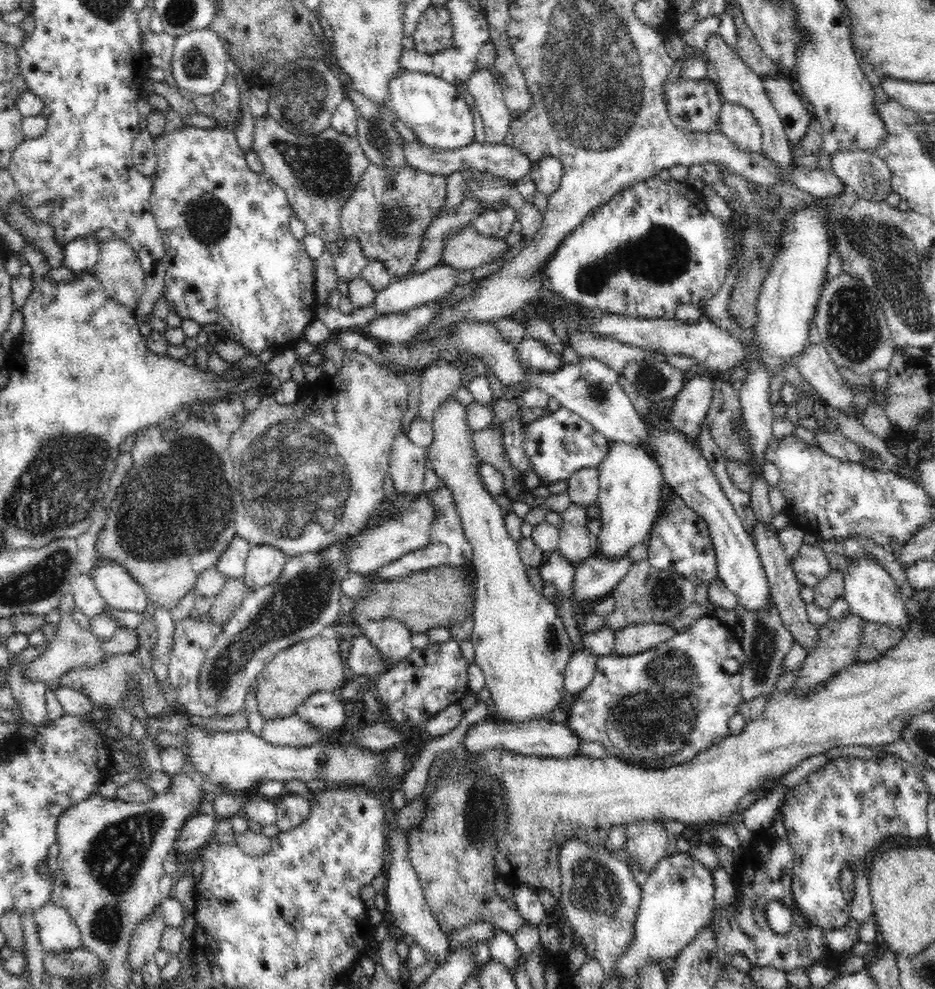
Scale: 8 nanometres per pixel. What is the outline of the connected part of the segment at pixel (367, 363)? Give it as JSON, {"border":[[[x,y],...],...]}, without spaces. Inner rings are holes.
{"border":[[[348,350],[343,356],[340,370],[332,376],[324,375],[313,383],[304,382],[299,386],[299,395],[293,404],[280,405],[272,396],[264,397],[254,412],[249,413],[239,430],[232,436],[230,451],[235,473],[232,480],[232,502],[235,506],[235,532],[250,546],[270,544],[281,550],[287,557],[300,554],[316,554],[330,544],[361,534],[371,520],[372,512],[384,500],[384,476],[390,474],[391,451],[395,439],[401,434],[401,421],[408,410],[408,388],[402,377],[392,370],[380,366],[372,357]]]}

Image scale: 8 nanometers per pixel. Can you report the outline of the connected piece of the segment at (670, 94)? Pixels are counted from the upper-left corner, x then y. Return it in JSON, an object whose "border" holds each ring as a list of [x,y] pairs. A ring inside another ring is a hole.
{"border":[[[677,72],[671,75],[662,86],[662,98],[670,121],[678,129],[690,132],[712,132],[717,130],[719,112],[724,102],[714,80],[704,78],[700,82],[679,78]]]}

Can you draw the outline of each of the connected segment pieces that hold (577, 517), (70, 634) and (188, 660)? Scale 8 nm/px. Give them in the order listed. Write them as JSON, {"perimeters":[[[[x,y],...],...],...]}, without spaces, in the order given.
{"perimeters":[[[[571,504],[565,511],[560,512],[562,527],[560,528],[560,542],[557,552],[573,564],[582,564],[588,556],[591,556],[596,541],[588,535],[588,522],[586,506]]],[[[71,591],[62,597],[62,600],[58,602],[58,606],[61,615],[60,624],[57,626],[54,636],[50,639],[47,650],[34,661],[23,666],[25,678],[41,686],[47,685],[48,682],[57,682],[62,676],[76,668],[82,666],[96,667],[108,658],[106,651],[100,645],[100,641],[89,630],[82,628],[73,621],[71,610],[74,608],[75,602]]],[[[209,612],[203,614],[201,620],[193,616],[184,616],[180,622],[175,623],[174,632],[169,645],[168,658],[168,678],[170,684],[174,687],[176,698],[182,704],[184,709],[192,715],[202,716],[204,718],[215,717],[215,710],[202,700],[198,690],[200,678],[200,668],[204,662],[207,650],[212,646],[215,638],[222,632],[223,626],[219,626],[211,620]]]]}

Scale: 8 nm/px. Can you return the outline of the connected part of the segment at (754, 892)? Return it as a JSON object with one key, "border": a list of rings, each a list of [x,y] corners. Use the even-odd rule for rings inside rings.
{"border":[[[782,807],[777,808],[770,826],[763,833],[755,833],[750,848],[740,856],[740,867],[732,875],[735,888],[735,902],[720,914],[720,930],[717,939],[717,958],[720,967],[729,965],[734,954],[745,955],[752,966],[775,968],[782,972],[805,970],[814,964],[825,962],[834,954],[842,954],[859,942],[859,925],[850,922],[847,929],[824,931],[814,925],[814,938],[804,938],[806,919],[798,913],[792,897],[793,850],[788,842],[788,831],[782,821]],[[778,900],[793,912],[794,925],[789,936],[779,936],[770,929],[766,919],[766,906]]]}

